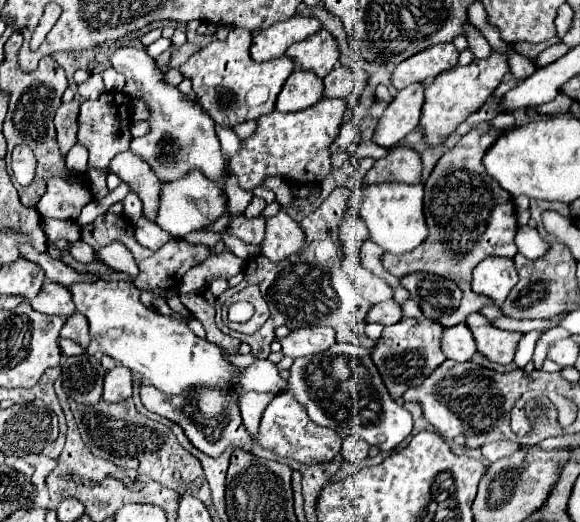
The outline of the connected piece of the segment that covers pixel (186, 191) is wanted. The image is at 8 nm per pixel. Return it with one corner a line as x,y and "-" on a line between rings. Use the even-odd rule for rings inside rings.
193,170
189,176
175,180
163,188
157,224
163,230
167,230
173,238
183,238
188,233
209,227
213,220
217,220
225,212
225,204
227,202
221,198
219,184
213,184
202,172

